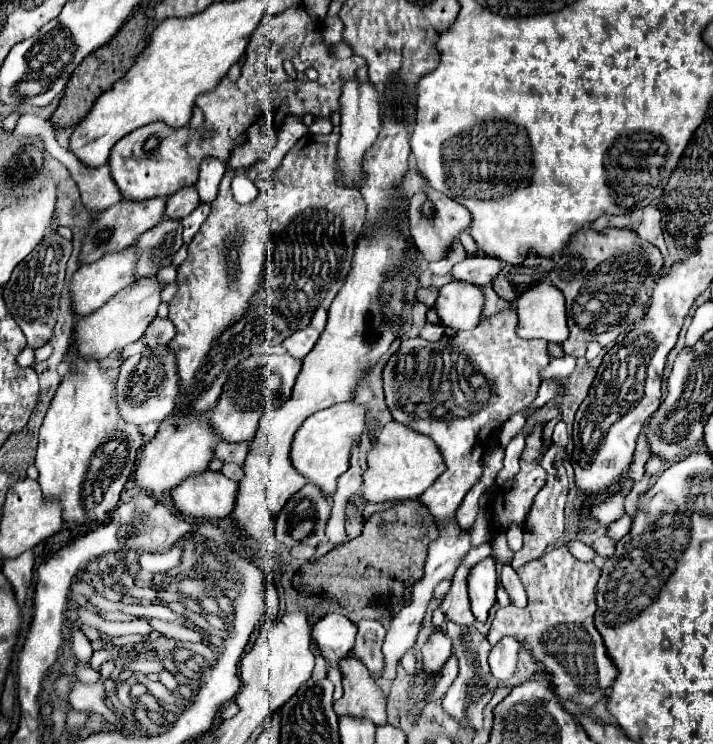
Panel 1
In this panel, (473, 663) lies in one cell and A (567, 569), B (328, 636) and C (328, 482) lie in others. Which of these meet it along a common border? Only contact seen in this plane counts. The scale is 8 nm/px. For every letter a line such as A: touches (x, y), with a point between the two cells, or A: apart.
A: touches (488, 640)
B: apart
C: apart

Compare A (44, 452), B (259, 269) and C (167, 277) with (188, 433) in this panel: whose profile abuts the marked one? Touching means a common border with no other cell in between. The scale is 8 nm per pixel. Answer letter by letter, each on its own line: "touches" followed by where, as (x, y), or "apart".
A: touches (136, 459)
B: touches (190, 413)
C: apart

